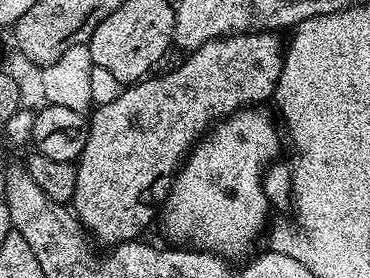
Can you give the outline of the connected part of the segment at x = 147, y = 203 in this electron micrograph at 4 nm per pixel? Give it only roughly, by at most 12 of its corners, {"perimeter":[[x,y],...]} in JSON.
{"perimeter":[[279,33],[215,38],[91,111],[70,206],[137,241],[192,147],[275,95]]}

